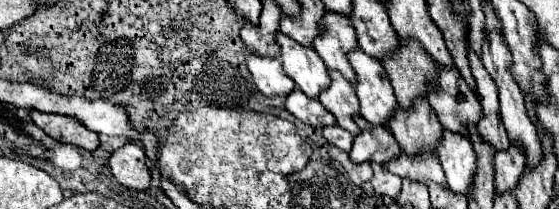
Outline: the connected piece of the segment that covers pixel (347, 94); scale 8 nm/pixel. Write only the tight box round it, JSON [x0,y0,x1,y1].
[318,71,360,137]

